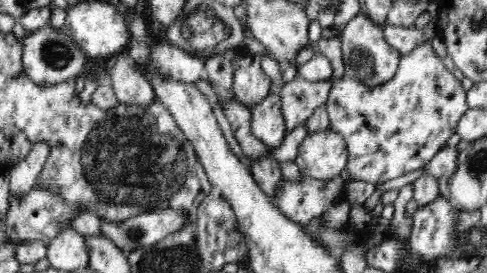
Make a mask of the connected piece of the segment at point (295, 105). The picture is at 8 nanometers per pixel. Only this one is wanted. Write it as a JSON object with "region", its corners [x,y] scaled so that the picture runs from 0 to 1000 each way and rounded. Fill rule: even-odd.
{"region":[[[618,282],[583,308],[575,363],[591,487],[628,454],[647,399],[669,388],[678,315],[680,293],[649,289],[637,300]]]}

